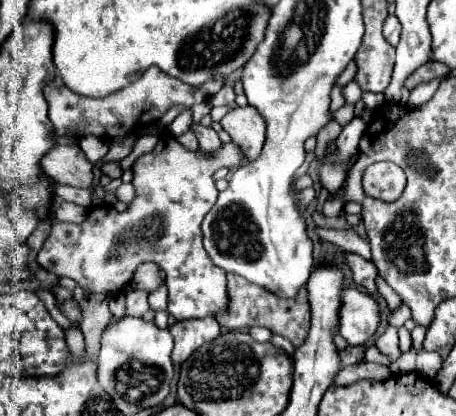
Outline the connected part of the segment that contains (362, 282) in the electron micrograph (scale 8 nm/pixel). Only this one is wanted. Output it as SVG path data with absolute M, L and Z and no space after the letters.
M348 253L346 259L344 259L344 263L346 263L346 267L350 269L352 281L354 281L356 285L364 287L368 293L376 293L376 283L374 283L376 267L374 267L370 261L362 259L362 257L356 255L356 253Z

